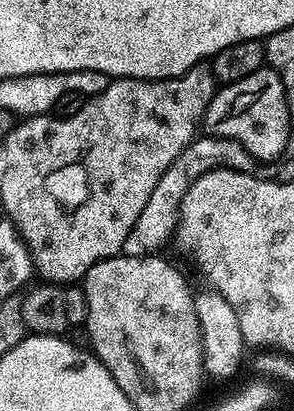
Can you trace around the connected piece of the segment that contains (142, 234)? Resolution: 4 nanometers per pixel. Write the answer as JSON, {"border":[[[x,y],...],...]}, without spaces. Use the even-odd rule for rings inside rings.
{"border":[[[198,136],[189,142],[176,156],[176,160],[160,176],[160,184],[152,188],[152,196],[148,196],[148,204],[144,204],[144,212],[140,212],[136,224],[132,224],[132,232],[128,232],[128,240],[124,240],[122,253],[137,258],[154,256],[171,237],[175,237],[178,229],[178,218],[182,215],[182,201],[188,196],[188,190],[200,176],[213,170],[238,170],[241,174],[252,174],[256,170],[256,159],[244,149],[234,138],[215,138],[213,136]]]}

